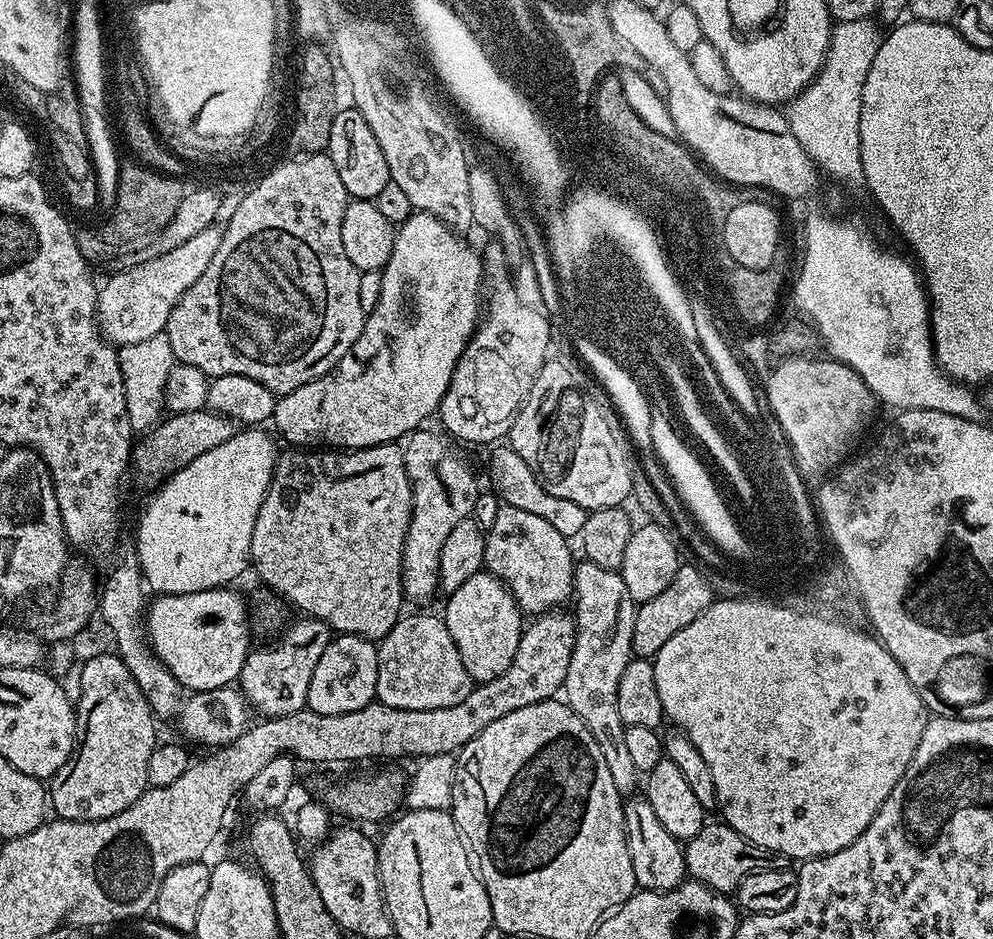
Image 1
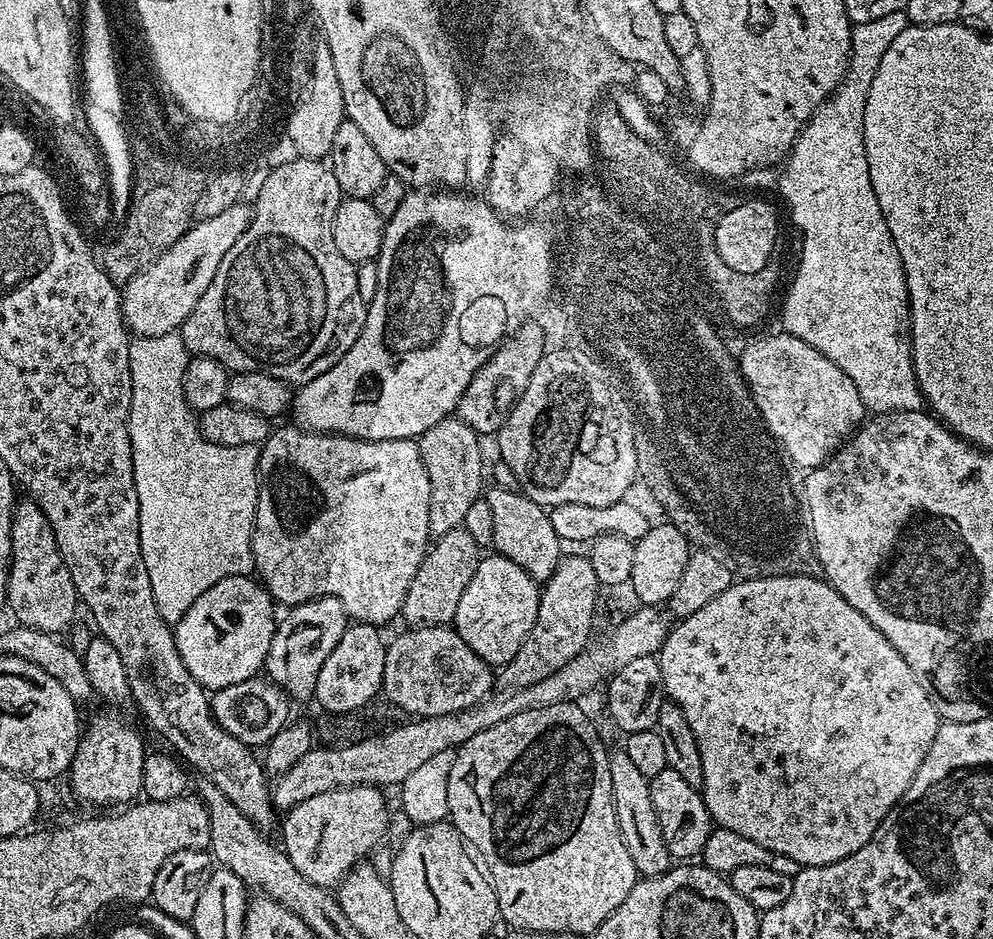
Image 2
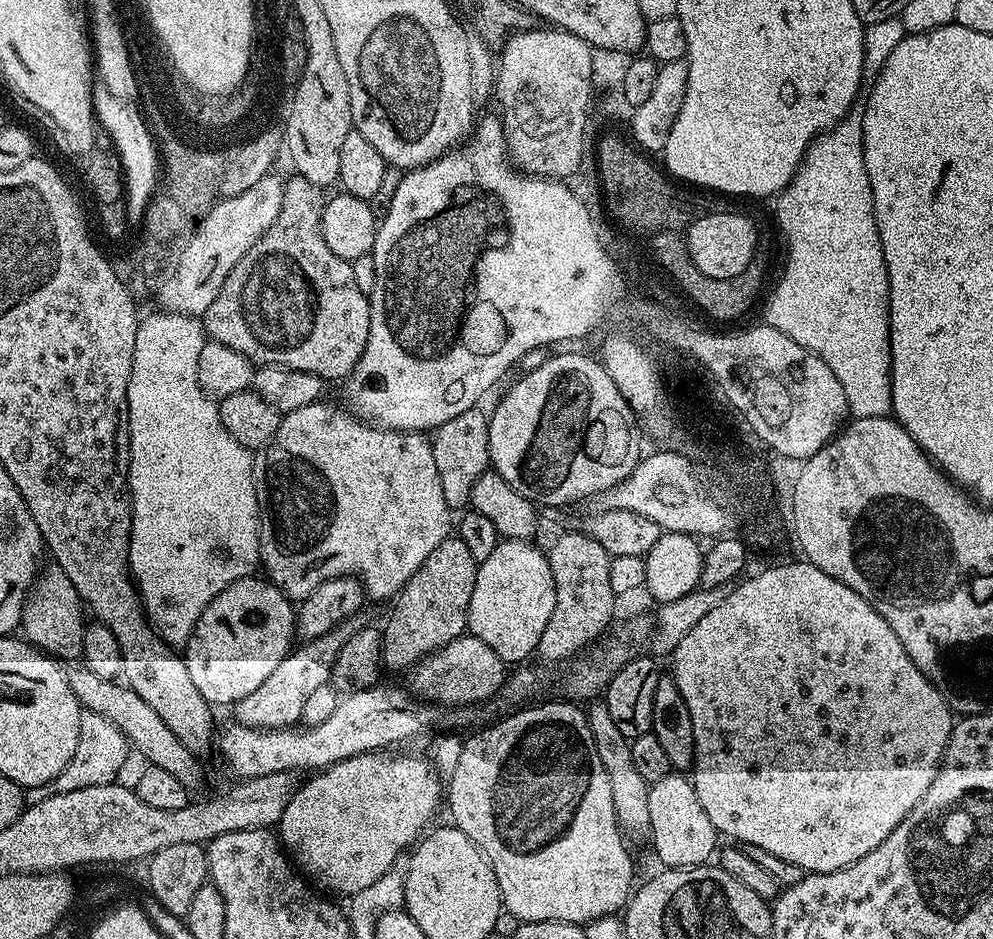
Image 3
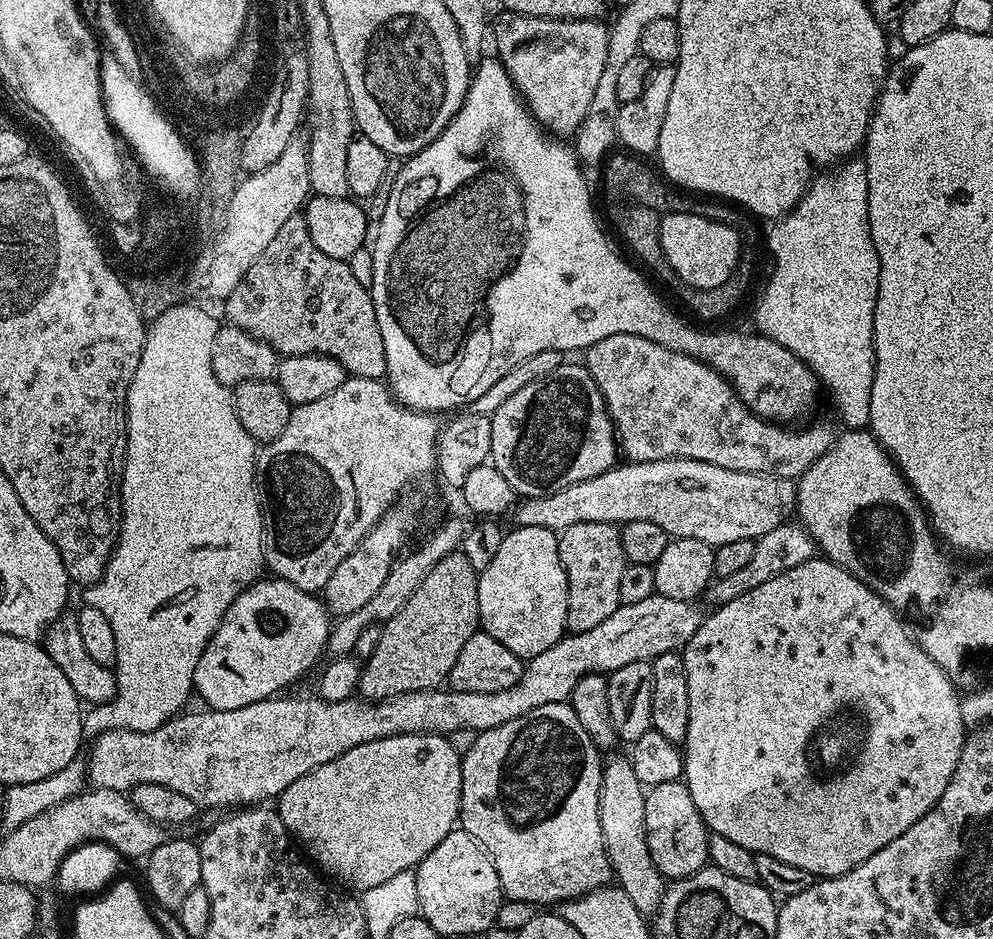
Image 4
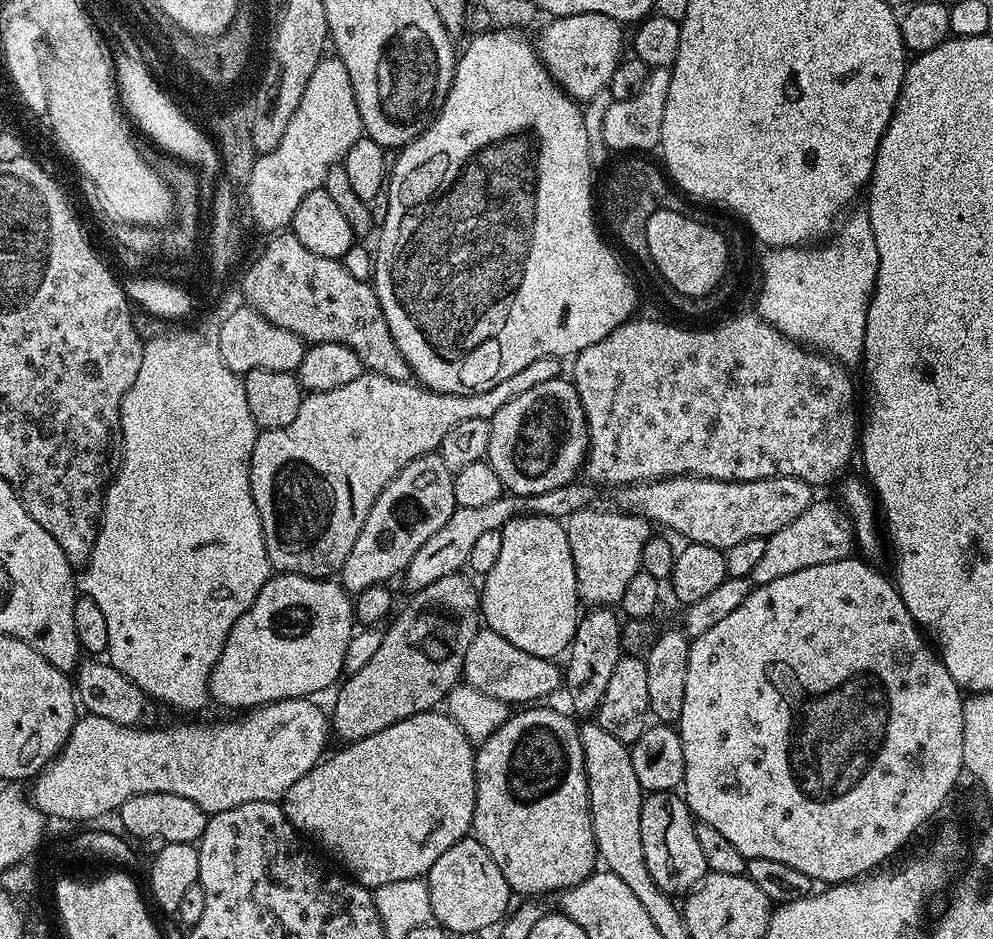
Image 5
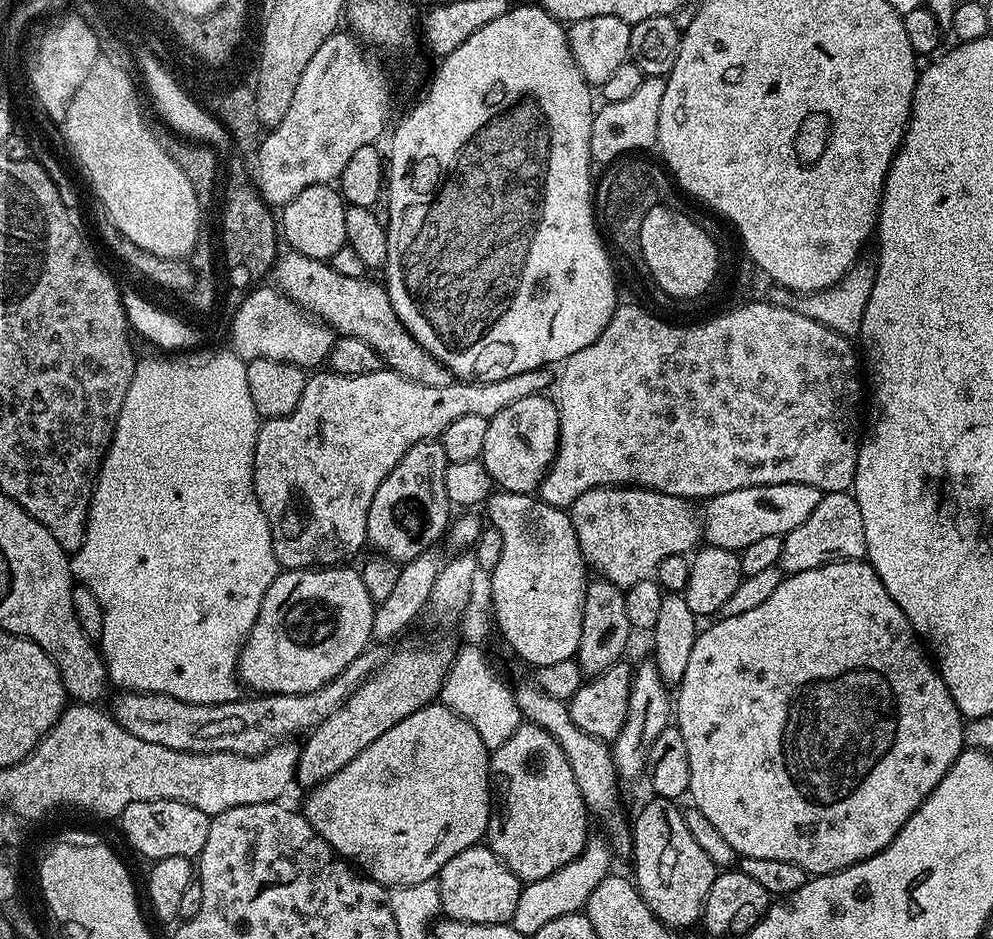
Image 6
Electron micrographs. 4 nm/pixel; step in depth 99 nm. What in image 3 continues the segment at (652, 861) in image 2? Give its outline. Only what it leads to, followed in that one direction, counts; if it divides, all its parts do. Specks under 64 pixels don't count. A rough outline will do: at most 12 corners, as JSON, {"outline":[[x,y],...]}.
{"outline":[[597,698],[587,705],[594,750],[610,778],[616,821],[627,835],[652,834],[649,783],[632,742]]}

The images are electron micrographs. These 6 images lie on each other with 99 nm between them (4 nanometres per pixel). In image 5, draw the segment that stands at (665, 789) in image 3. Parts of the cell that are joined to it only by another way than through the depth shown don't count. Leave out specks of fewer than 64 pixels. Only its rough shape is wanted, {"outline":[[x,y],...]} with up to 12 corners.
{"outline":[[683,795],[642,802],[642,850],[663,892],[708,875]]}

